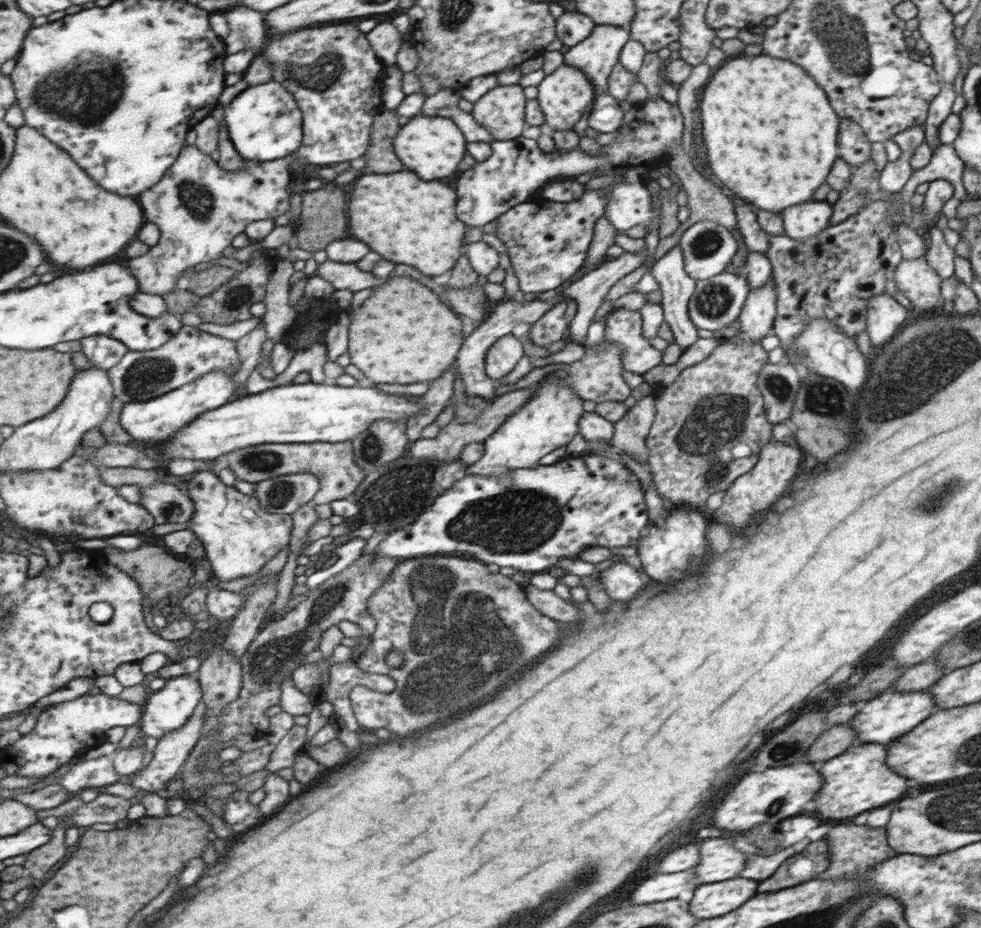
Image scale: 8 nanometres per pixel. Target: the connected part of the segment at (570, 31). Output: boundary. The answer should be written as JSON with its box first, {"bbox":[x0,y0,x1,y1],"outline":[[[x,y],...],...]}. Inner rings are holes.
{"bbox":[555,12,593,46],"outline":[[[563,12],[555,20],[556,38],[562,45],[574,46],[589,37],[593,22],[577,12]]]}

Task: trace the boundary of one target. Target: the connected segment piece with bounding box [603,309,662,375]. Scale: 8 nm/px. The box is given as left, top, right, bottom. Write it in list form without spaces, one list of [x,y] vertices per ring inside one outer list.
[[[613,309],[604,318],[604,339],[621,346],[623,366],[627,372],[642,375],[659,366],[662,353],[647,343],[639,309]]]

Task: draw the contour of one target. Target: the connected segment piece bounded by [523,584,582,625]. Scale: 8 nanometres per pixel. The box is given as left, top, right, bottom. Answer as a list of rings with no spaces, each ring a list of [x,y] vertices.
[[[531,585],[523,588],[525,597],[532,603],[533,607],[544,613],[545,616],[552,617],[558,623],[573,624],[580,621],[582,612],[565,600],[561,600],[555,592],[551,590],[537,590]]]

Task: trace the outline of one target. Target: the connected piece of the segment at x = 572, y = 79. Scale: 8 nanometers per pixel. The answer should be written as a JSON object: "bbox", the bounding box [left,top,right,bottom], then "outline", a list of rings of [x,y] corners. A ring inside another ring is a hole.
{"bbox":[535,64,595,133],"outline":[[[561,64],[552,73],[545,75],[536,86],[535,100],[543,114],[546,131],[551,133],[555,130],[575,130],[575,122],[581,118],[581,114],[585,114],[587,106],[591,104],[593,87],[595,85],[589,80],[589,76],[585,76],[585,72],[567,64]]]}

